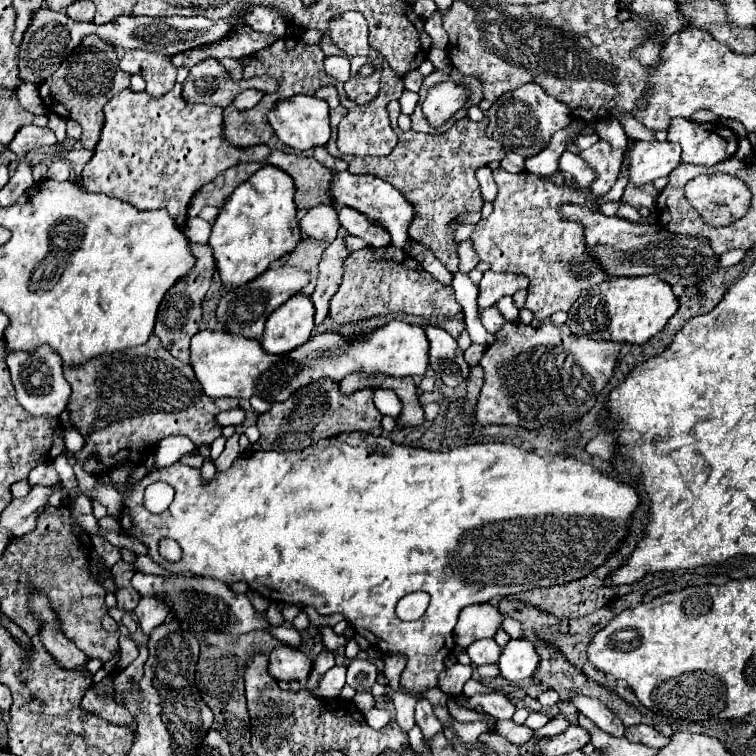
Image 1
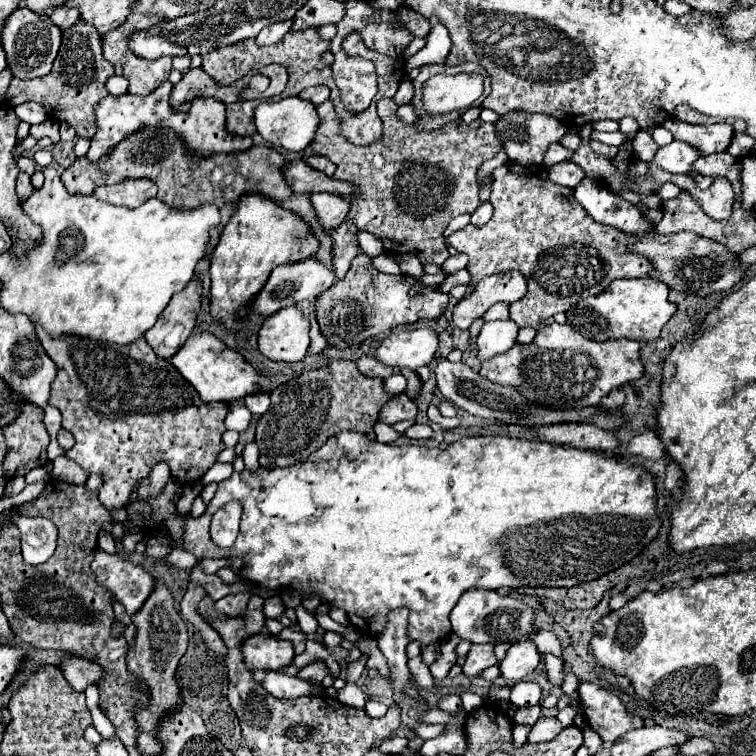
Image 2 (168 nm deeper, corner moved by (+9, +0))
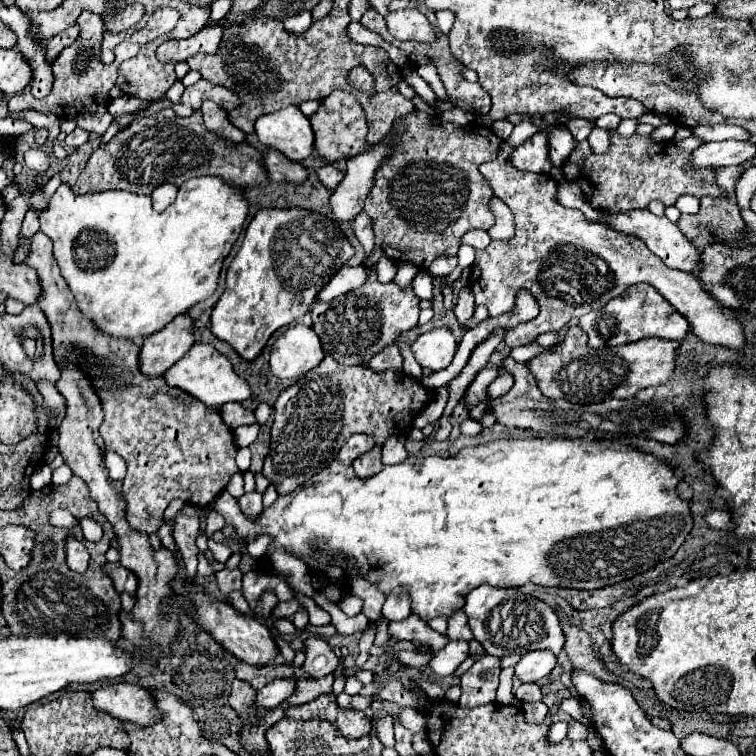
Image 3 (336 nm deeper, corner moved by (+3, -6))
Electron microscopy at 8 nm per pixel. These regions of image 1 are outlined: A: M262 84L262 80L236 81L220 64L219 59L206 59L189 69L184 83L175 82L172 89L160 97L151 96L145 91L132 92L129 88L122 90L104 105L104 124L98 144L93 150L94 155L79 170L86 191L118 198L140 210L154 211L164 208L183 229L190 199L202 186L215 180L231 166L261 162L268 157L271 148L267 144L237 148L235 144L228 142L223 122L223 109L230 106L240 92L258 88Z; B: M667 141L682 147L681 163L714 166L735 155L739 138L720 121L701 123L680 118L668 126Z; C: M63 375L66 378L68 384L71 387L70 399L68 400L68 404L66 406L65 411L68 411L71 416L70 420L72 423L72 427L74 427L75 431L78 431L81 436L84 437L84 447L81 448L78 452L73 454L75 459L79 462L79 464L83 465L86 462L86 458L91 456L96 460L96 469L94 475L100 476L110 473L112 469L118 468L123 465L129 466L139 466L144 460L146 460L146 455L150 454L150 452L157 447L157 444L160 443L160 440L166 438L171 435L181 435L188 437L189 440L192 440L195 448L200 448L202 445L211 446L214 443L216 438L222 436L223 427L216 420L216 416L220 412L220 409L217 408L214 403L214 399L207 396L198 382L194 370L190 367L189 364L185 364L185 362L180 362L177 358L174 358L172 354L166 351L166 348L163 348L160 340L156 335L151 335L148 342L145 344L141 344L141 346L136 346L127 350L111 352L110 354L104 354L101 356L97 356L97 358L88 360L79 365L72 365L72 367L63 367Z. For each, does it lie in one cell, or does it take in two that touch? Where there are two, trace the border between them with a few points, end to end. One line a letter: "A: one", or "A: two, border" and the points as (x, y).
A: two, border (181, 84), (181, 97), (186, 101), (190, 103), (207, 103), (222, 109)
B: one
C: one

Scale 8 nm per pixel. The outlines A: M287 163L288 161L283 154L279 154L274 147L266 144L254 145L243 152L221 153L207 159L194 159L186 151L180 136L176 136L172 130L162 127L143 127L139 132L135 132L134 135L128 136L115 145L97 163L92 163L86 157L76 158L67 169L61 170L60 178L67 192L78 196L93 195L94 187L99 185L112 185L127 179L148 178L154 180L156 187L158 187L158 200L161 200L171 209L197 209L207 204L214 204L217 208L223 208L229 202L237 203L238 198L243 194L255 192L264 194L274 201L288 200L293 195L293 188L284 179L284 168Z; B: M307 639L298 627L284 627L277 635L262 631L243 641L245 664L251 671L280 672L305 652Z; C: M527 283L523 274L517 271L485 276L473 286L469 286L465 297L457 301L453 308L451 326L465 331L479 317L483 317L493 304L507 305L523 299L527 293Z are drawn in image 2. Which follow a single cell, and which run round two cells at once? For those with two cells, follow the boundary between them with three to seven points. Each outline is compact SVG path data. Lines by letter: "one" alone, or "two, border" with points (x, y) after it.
A: one
B: two, border (274, 636), (278, 639), (288, 640), (298, 657)
C: one

